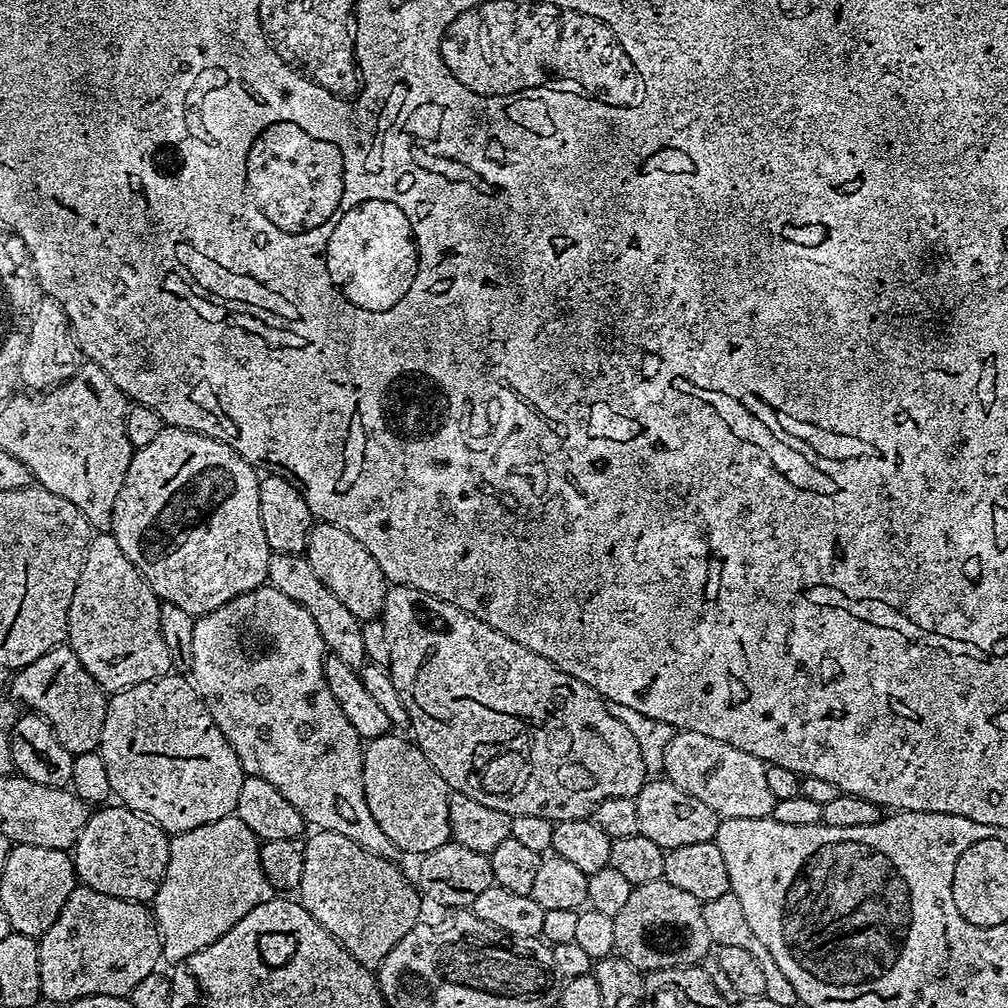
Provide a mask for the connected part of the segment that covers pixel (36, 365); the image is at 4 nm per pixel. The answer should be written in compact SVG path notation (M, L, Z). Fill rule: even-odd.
M41 295L35 301L32 310L32 316L29 318L29 334L25 348L22 350L20 362L20 384L28 390L47 390L55 388L61 384L63 380L68 380L78 367L78 345L74 339L72 323L66 318L66 310L62 310L62 306L53 296Z

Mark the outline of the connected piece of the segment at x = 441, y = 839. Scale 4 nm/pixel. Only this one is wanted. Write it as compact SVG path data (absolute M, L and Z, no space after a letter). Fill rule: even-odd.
M387 734L363 745L366 806L370 806L374 822L382 826L386 838L390 838L401 853L429 852L449 843L452 835L448 825L450 789L442 774L430 766L423 750L411 739L403 740L400 736L403 735Z

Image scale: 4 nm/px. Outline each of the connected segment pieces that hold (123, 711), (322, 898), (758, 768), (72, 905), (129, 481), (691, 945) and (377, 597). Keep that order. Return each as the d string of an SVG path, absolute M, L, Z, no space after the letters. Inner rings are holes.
M183 675L160 676L111 693L98 749L102 762L106 762L112 796L120 799L117 801L123 807L147 816L169 834L233 815L246 775L238 754L234 754L222 730L218 730L218 722L214 722L203 696L196 691L191 679L184 677L183 680L180 676Z
M316 830L311 834L304 840L299 903L358 963L376 970L391 948L421 919L422 897L393 861L362 850L337 832Z
M680 730L666 746L662 772L667 779L678 785L682 791L701 799L717 817L738 816L742 818L758 818L769 815L773 811L773 796L770 785L766 783L765 761L754 754L742 750L738 746L730 746L718 738L710 738L706 734Z
M78 886L66 898L66 904L54 918L54 924L38 938L38 966L42 986L41 997L56 1004L71 1005L73 1000L86 994L118 994L128 996L146 978L146 974L157 971L162 960L160 928L157 926L149 905L135 900L114 898L110 894L98 894L98 890Z
M166 426L147 446L135 449L130 462L130 470L126 470L126 482L122 490L118 490L118 498L112 511L112 527L110 534L122 546L122 554L130 558L130 562L144 575L144 581L151 586L154 594L167 604L182 606L186 614L192 617L205 616L218 606L222 606L243 592L261 587L268 579L268 558L270 549L266 542L266 530L262 530L262 514L258 510L258 490L261 477L256 476L257 469L249 464L229 444L223 444L213 436L203 436L201 432L192 432L189 428L173 428Z
M666 879L651 880L635 885L625 906L612 917L614 922L615 951L635 968L664 968L696 966L713 947L710 930L706 930L706 918L702 918L703 903L686 894Z
M313 523L312 530L308 533L306 555L310 566L314 566L314 574L322 578L323 584L357 620L375 620L383 613L389 581L385 580L384 571L380 569L378 562L374 562L370 550L366 550L366 546L362 546L362 542L354 538L354 534L333 524Z

